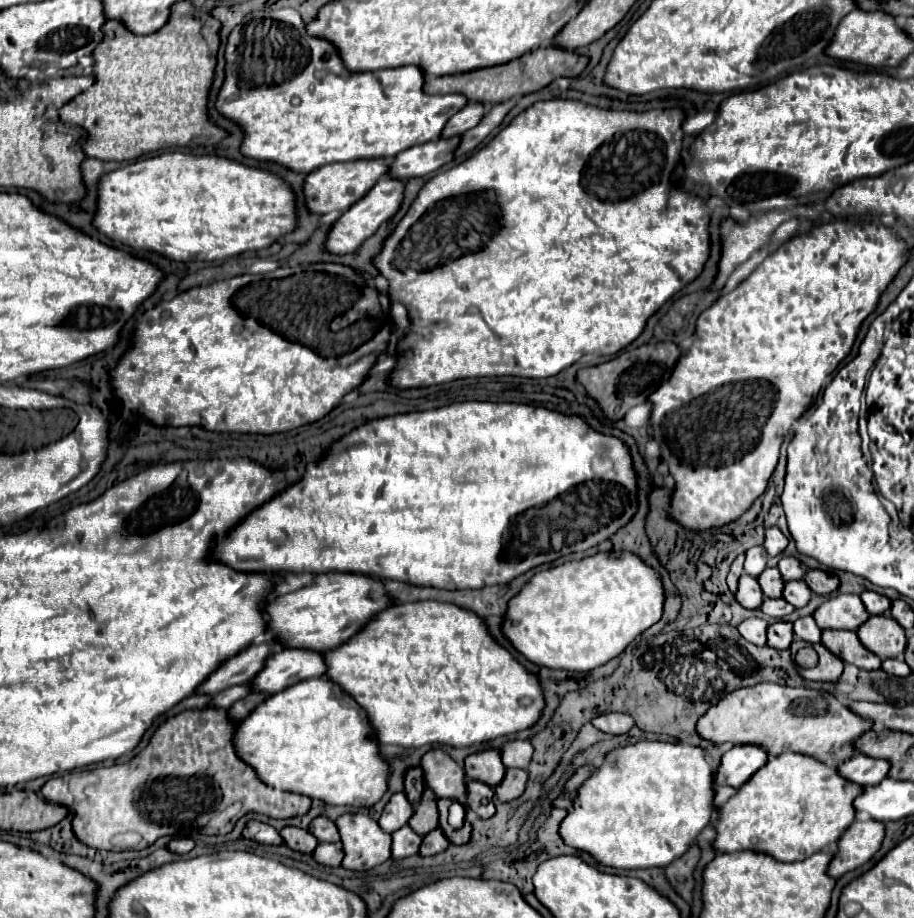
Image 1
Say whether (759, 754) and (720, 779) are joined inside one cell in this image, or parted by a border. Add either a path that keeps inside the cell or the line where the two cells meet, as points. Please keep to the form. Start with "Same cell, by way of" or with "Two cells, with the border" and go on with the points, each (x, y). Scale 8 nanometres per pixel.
Same cell, by way of (746, 760), (732, 764)

